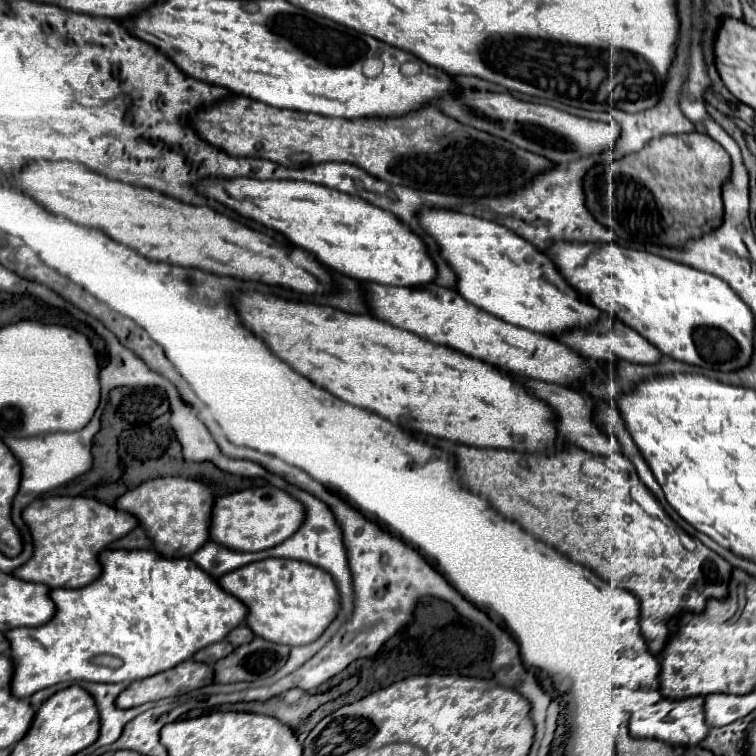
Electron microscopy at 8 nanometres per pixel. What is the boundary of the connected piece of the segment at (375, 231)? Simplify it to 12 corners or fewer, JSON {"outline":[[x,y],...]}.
{"outline":[[307,181],[199,193],[351,279],[419,287],[437,267],[391,211]]}

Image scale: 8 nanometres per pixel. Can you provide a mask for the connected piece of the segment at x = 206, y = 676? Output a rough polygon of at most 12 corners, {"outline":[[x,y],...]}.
{"outline":[[193,659],[131,683],[115,701],[131,709],[205,687],[215,671]]}

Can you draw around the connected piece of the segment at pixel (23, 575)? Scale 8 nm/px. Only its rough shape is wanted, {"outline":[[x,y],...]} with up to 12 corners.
{"outline":[[43,497],[19,579],[77,589],[139,521],[91,497]]}

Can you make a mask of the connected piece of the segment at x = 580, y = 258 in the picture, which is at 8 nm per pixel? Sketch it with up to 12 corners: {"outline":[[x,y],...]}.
{"outline":[[619,247],[549,259],[663,355],[733,373],[755,315],[719,277]]}

